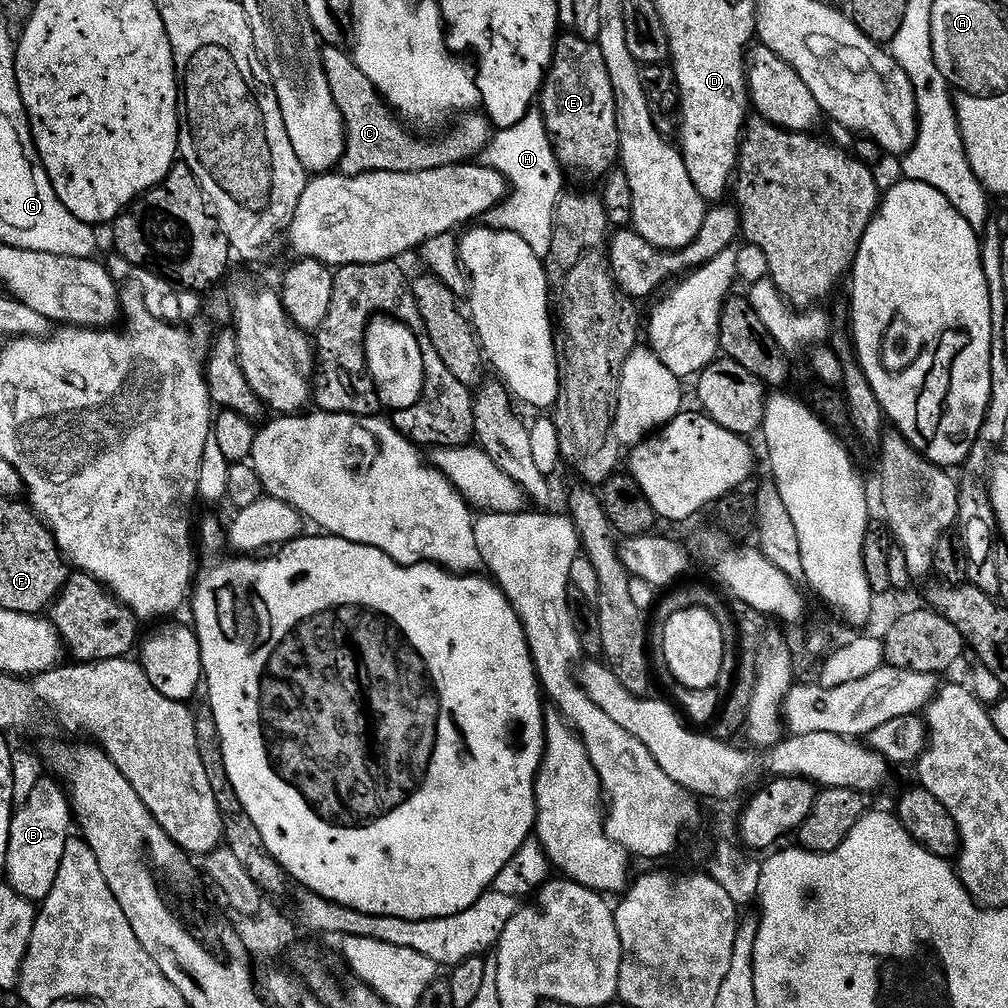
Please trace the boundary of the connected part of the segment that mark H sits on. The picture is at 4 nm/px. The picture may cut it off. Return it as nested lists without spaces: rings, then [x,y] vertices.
[[[529,110],[514,126],[496,128],[482,149],[482,160],[498,170],[509,186],[506,198],[486,213],[487,223],[518,234],[536,256],[547,257],[552,252],[554,206],[565,187],[565,173],[556,161],[546,122],[539,110]]]

